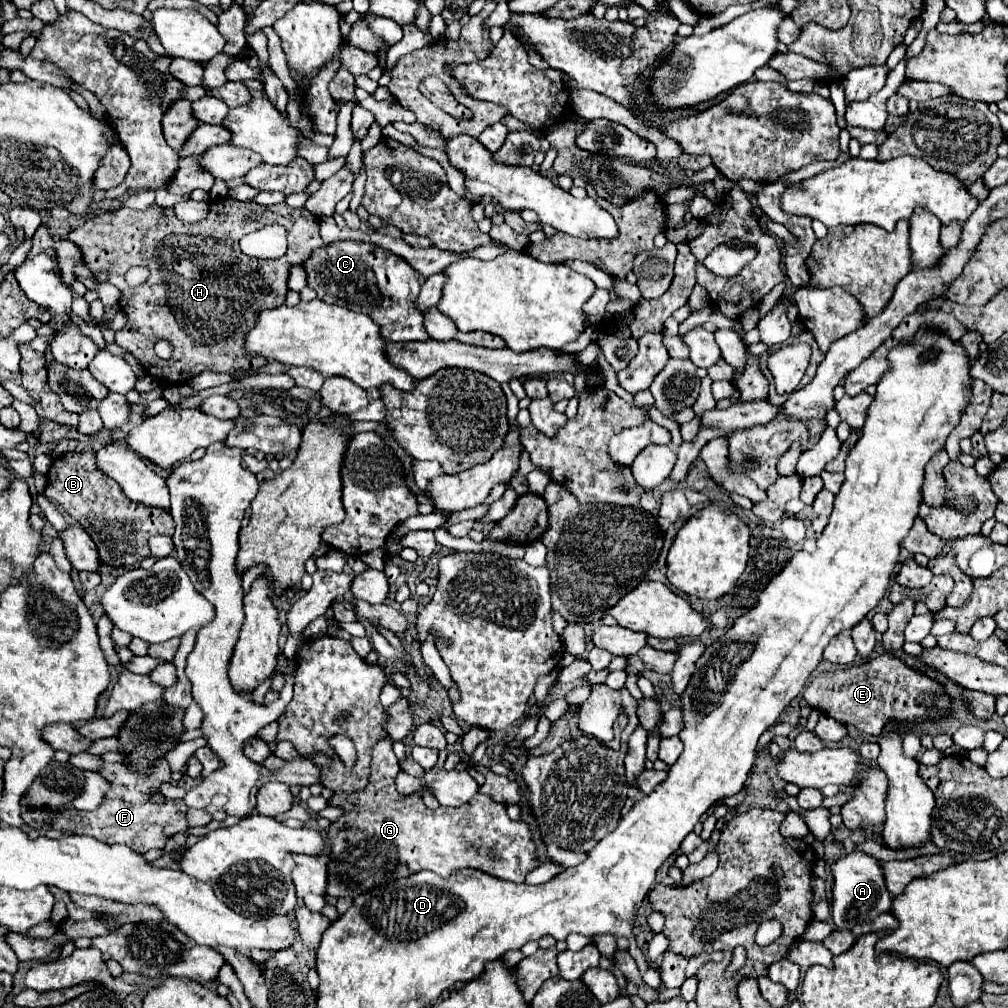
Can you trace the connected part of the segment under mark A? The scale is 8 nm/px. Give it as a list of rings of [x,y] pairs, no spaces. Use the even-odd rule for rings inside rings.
[[[850,852],[832,864],[834,874],[834,890],[832,890],[832,920],[836,928],[850,930],[854,924],[874,920],[882,912],[888,912],[892,906],[892,898],[886,890],[884,870],[880,860],[866,852]]]

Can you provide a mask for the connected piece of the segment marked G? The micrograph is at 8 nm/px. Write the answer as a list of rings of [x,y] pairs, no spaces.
[[[384,738],[372,752],[372,778],[368,786],[356,794],[336,792],[330,800],[332,806],[344,808],[344,816],[328,828],[332,850],[328,862],[330,896],[356,898],[376,886],[422,870],[450,878],[450,874],[462,868],[478,868],[502,880],[524,882],[526,874],[540,866],[530,826],[510,820],[504,804],[478,794],[468,806],[430,810],[420,794],[398,794],[395,778],[400,771],[398,758],[392,752],[392,740]]]

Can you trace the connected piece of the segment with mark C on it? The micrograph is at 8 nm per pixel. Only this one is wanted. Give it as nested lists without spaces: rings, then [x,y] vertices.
[[[332,242],[328,248],[316,250],[316,254],[304,262],[304,268],[308,272],[308,286],[318,292],[318,298],[328,304],[340,304],[372,316],[380,324],[388,342],[430,338],[424,330],[416,300],[408,300],[408,294],[420,294],[420,286],[426,282],[426,278],[402,256],[396,256],[390,250],[370,242]]]

